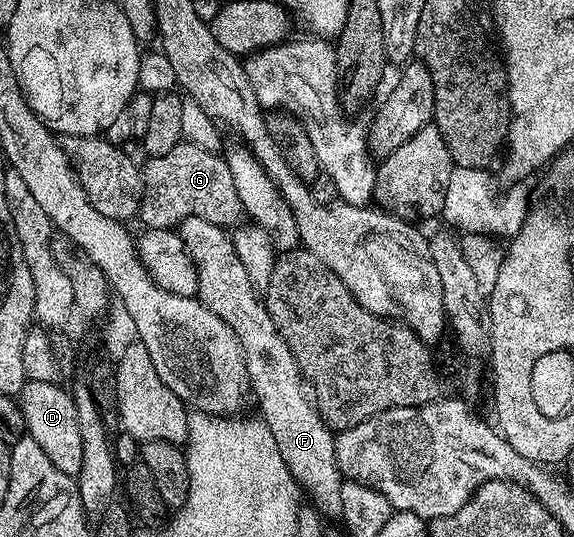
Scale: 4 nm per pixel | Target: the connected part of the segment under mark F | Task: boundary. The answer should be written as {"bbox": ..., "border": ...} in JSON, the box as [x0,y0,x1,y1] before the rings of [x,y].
{"bbox":[176,217,344,518],"border":[[[189,217],[177,226],[176,232],[182,236],[184,247],[188,255],[192,255],[192,263],[196,267],[198,276],[198,300],[202,301],[212,315],[220,315],[228,327],[236,335],[236,339],[242,348],[242,354],[246,360],[246,374],[250,380],[250,393],[258,400],[257,412],[260,420],[266,424],[268,431],[272,431],[272,439],[276,439],[276,447],[280,447],[280,455],[288,467],[288,471],[294,477],[299,490],[304,494],[311,506],[322,514],[323,518],[341,518],[340,487],[344,480],[342,472],[336,463],[336,451],[334,450],[335,434],[322,416],[319,415],[314,403],[313,396],[307,386],[306,380],[302,378],[300,367],[288,351],[288,343],[284,343],[284,335],[276,331],[276,323],[266,310],[265,300],[260,296],[259,290],[252,283],[244,263],[240,263],[240,255],[236,255],[233,236],[223,226],[216,223],[208,223],[208,219],[196,219]]]}

